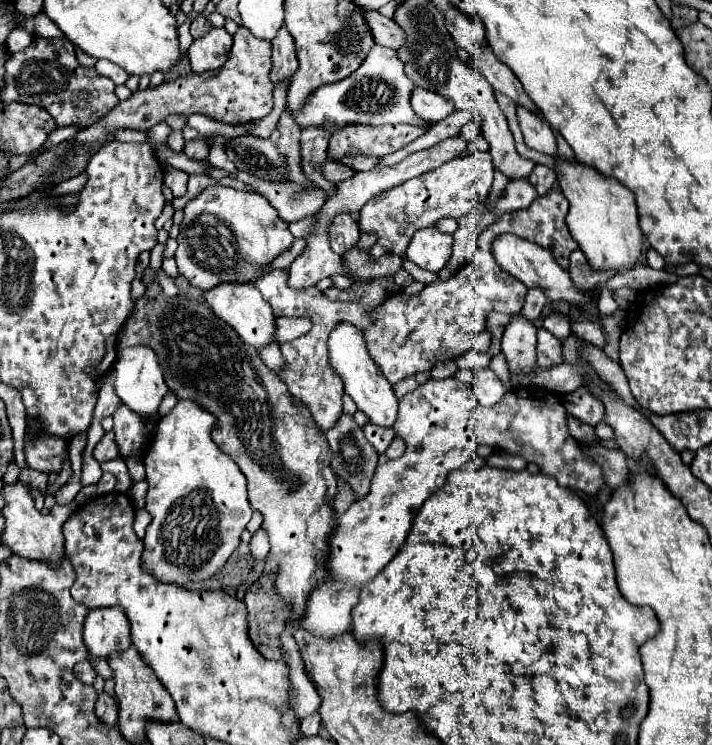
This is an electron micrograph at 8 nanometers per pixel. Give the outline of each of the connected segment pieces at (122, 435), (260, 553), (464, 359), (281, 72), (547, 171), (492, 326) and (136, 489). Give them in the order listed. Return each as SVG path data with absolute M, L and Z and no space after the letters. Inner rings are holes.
M125 404L113 414L115 420L115 442L119 448L119 458L135 458L143 454L145 438L143 438L143 422L137 414L133 414Z
M257 530L251 538L251 556L255 560L265 560L269 554L269 540L263 530Z
M469 350L461 358L457 358L457 366L459 368L471 368L471 370L489 368L489 362L491 362L491 354L489 352L475 352L475 350Z
M283 26L277 34L277 38L273 40L273 68L271 68L271 76L269 76L273 86L277 86L281 82L291 82L297 68L299 68L299 62L295 56L295 42Z
M537 164L537 166L533 168L531 176L529 176L529 182L537 188L539 196L547 194L547 192L551 190L551 186L553 186L553 182L555 182L555 180L557 180L555 170L553 170L553 168L549 168L549 166L543 166L543 164Z
M489 314L489 320L487 320L487 330L491 332L491 336L493 336L493 344L491 344L491 348L489 348L489 352L491 354L499 354L499 344L501 344L501 336L503 336L503 330L505 330L505 326L511 322L511 318L509 316L505 316L505 314Z
M143 480L143 482L135 482L135 484L131 486L129 498L131 498L135 510L139 510L139 508L145 506L145 494L147 494L147 482L145 482L145 480Z

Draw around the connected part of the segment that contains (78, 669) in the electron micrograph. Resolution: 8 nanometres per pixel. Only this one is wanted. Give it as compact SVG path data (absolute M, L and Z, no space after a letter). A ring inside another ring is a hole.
M83 660L83 662L79 662L77 666L75 666L75 676L81 680L81 682L85 682L85 684L93 684L93 680L95 680L95 668L91 666L91 662L89 660Z

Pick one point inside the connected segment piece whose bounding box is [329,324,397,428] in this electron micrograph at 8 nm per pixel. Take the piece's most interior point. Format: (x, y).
(370, 391)

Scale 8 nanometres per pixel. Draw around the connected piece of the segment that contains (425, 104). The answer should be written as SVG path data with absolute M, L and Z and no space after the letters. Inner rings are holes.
M415 90L413 96L411 96L411 106L415 110L417 116L429 120L429 122L441 122L443 118L447 118L455 106L453 106L453 100L451 98L445 98L437 92L431 92L431 90Z

